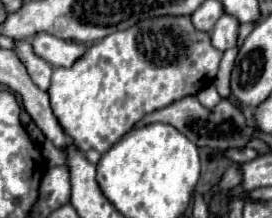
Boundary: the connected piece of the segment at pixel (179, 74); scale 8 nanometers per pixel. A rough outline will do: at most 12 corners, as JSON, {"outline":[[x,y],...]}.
{"outline":[[191,16],[147,18],[55,68],[51,108],[103,154],[209,86]]}

